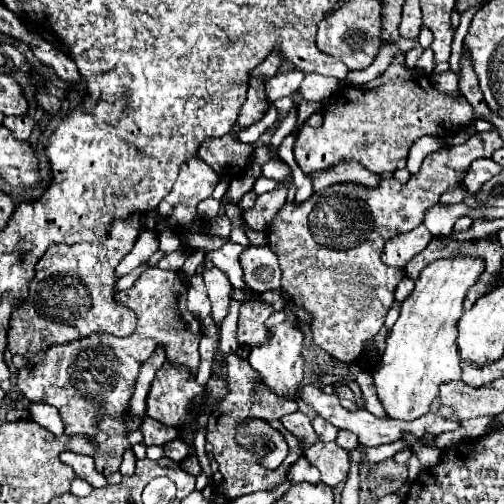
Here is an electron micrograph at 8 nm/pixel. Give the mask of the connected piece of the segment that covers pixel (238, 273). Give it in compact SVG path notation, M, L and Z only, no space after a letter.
M230 241L230 243L224 245L222 249L206 253L206 257L208 257L218 269L222 269L222 271L228 275L230 283L232 283L236 289L248 289L248 287L244 285L244 281L242 281L242 267L240 267L240 261L238 261L238 257L240 257L242 251L244 251L242 245L234 245L234 243Z

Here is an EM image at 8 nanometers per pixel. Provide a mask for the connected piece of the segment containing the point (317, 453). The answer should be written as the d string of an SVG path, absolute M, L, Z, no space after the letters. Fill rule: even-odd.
M316 441L308 451L306 459L322 473L322 483L334 487L340 481L346 481L348 475L348 451L338 443Z

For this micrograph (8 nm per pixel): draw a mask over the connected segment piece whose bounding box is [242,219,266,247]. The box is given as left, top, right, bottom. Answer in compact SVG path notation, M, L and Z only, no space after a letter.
M242 219L242 229L246 231L246 237L250 239L252 245L258 245L258 247L260 247L260 245L266 245L266 235L264 235L262 231L254 231L254 229L250 229L250 227L246 225L244 219Z

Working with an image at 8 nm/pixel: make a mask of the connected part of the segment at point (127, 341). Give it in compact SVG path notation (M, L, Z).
M150 267L130 289L116 293L116 301L130 307L138 317L138 327L130 337L120 339L108 333L94 333L66 345L54 345L30 357L30 361L18 371L18 389L22 395L32 403L54 405L64 421L66 435L86 435L96 443L98 449L94 453L94 465L104 477L120 469L122 455L132 449L126 437L130 431L140 429L138 417L126 417L140 365L158 345L164 345L168 361L188 365L192 373L198 369L198 339L202 337L202 329L198 329L196 319L194 325L190 325L186 317L188 311L178 301L178 297L184 295L186 281L178 271Z

